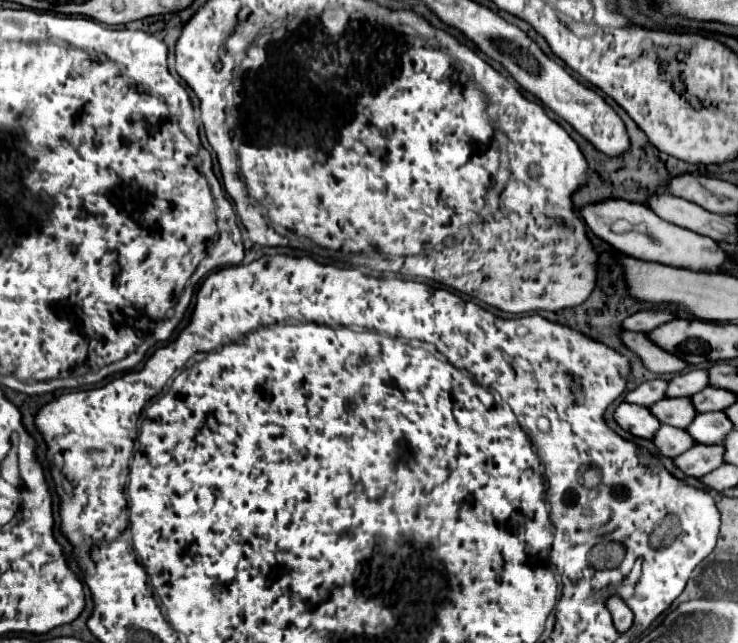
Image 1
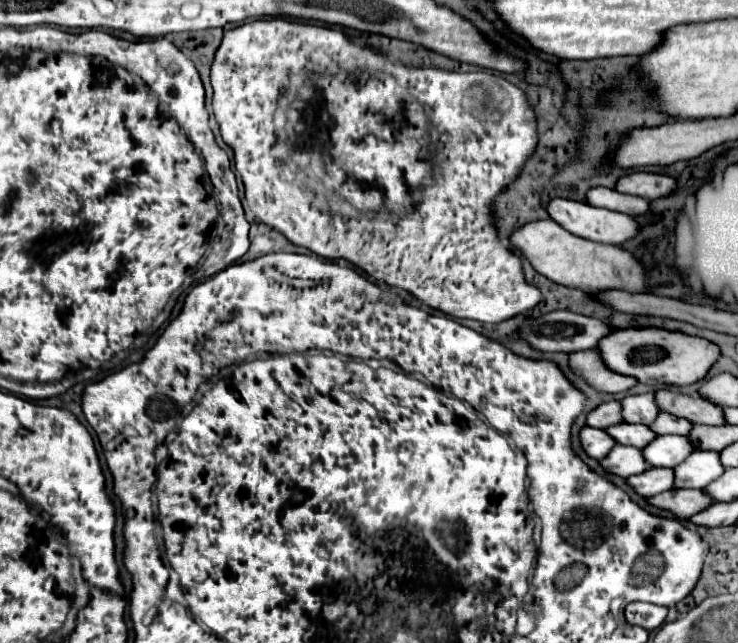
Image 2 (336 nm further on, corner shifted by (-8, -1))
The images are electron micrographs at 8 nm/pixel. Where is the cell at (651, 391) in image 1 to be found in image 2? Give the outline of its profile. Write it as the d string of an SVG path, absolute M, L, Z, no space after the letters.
M607 401L601 403L597 409L593 409L587 415L587 425L597 429L607 429L609 425L621 423L621 403L619 401Z

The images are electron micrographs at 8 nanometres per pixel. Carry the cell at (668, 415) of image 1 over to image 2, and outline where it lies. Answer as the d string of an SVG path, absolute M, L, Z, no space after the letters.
M617 423L607 427L607 433L621 445L633 445L633 447L645 447L649 441L657 437L647 425L629 425L629 423Z

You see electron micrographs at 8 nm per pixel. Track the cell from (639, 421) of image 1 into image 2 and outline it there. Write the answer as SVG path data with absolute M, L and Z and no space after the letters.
M589 425L581 429L581 443L583 443L583 449L587 451L587 455L591 455L595 459L605 459L605 455L609 455L609 451L615 445L613 439L603 429L593 429Z

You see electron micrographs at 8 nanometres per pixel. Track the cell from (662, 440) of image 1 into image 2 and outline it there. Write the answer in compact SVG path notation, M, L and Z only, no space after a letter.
M615 445L601 463L609 473L619 477L631 477L649 469L649 463L645 463L641 457L641 449L633 449L629 445Z

